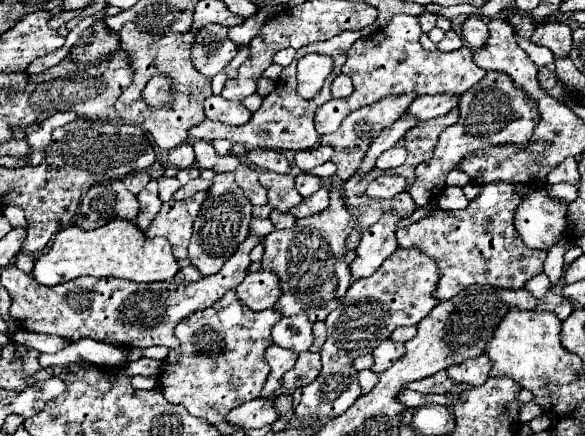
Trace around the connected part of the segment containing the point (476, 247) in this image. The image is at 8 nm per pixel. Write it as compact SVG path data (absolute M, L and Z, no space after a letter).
M487 183L463 211L437 209L433 211L433 215L397 229L399 247L421 249L421 253L437 263L439 283L433 291L433 299L451 299L453 295L475 283L517 289L523 287L527 279L543 271L547 251L525 249L521 237L517 237L513 219L515 209L521 205L521 199L523 195L515 191L515 185Z

